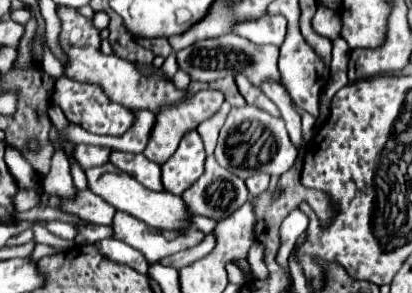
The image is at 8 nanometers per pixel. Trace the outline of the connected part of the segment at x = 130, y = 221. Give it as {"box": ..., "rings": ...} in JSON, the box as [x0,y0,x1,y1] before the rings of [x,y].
{"box":[113,212,205,264],"rings":[[[123,212],[115,214],[113,230],[117,240],[141,250],[151,264],[163,256],[187,250],[205,238],[205,234],[197,228],[187,228],[183,232],[159,232],[159,228],[147,228],[147,224]]]}

